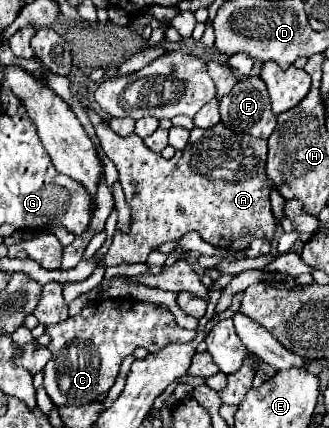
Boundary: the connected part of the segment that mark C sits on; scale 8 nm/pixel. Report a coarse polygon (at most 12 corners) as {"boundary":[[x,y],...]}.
{"boundary":[[93,301],[47,325],[57,407],[107,393],[121,361],[193,339],[147,301]]}

